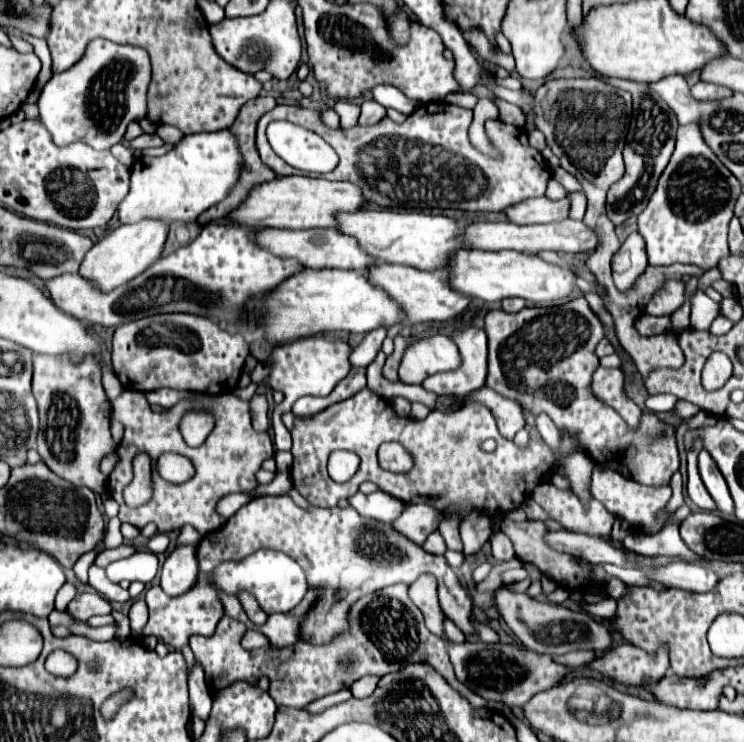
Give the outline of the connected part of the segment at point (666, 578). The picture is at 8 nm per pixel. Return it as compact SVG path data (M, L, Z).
M667 565L665 569L657 571L657 575L647 575L649 579L661 581L667 587L675 587L675 589L685 589L691 593L707 593L713 591L719 577L715 573L709 573L701 567L687 567L687 565Z

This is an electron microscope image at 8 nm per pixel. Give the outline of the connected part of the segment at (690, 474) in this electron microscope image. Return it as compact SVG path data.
M697 441L695 449L689 451L689 455L687 455L687 493L689 493L691 501L699 509L703 509L703 511L715 511L717 505L713 503L711 495L707 493L707 489L705 489L701 477L699 477L699 471L697 471L697 453L699 453L699 449L701 449L701 443Z

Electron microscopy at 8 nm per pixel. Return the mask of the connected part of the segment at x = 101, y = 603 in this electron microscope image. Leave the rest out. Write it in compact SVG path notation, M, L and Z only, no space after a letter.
M81 593L67 607L69 615L75 621L89 621L95 615L109 615L109 609L111 603L99 593Z

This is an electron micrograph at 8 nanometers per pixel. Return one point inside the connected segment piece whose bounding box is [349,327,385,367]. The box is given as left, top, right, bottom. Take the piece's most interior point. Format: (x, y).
(366, 351)

